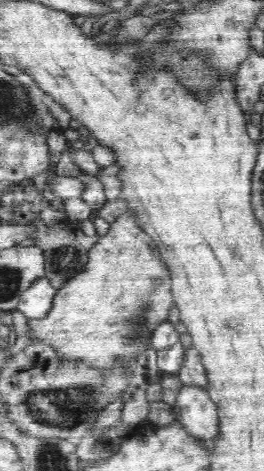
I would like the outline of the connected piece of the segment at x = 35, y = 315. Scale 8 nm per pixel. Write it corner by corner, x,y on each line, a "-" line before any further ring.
48,278
37,279
20,295
17,311
24,313
27,319
42,319
52,309
56,293

